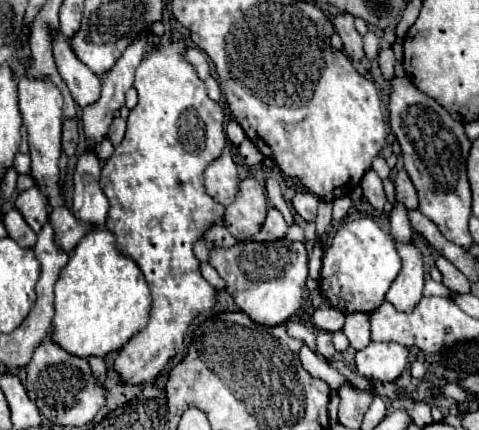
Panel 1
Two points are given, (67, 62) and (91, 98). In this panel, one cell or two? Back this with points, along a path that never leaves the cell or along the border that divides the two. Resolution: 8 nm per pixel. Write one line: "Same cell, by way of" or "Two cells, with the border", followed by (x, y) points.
Same cell, by way of (85, 85)

